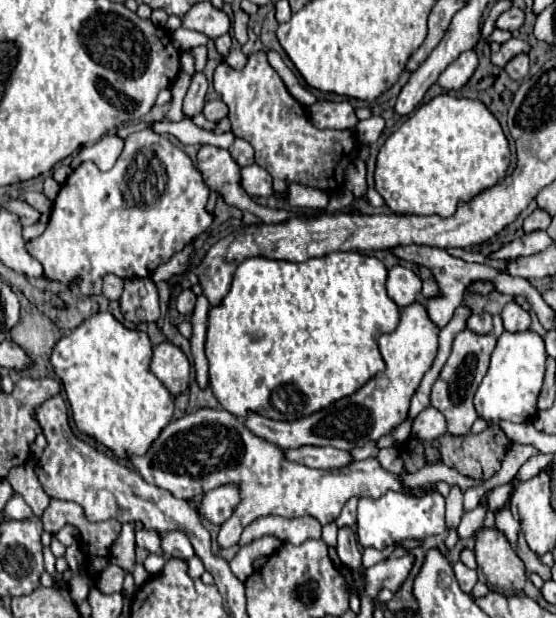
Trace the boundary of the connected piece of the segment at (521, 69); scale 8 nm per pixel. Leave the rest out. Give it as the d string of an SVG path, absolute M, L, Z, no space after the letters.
M527 53L515 55L515 57L505 65L505 71L507 71L509 77L515 79L515 81L523 79L523 77L527 75L527 71L529 71L529 57L527 57Z

